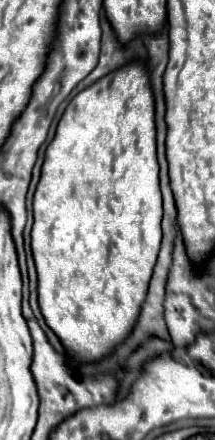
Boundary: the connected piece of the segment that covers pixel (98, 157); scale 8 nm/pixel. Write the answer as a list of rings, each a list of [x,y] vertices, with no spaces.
[[[133,60],[107,76],[99,78],[95,84],[89,88],[81,90],[65,108],[55,138],[47,146],[45,152],[45,162],[41,168],[41,180],[37,184],[35,196],[33,196],[33,232],[31,232],[31,248],[33,248],[33,258],[39,274],[39,306],[45,316],[47,326],[61,338],[71,364],[79,362],[89,362],[89,360],[99,360],[107,356],[113,346],[125,340],[125,336],[133,328],[133,320],[137,320],[137,308],[141,308],[141,300],[145,300],[145,288],[149,286],[149,276],[153,272],[153,264],[157,262],[157,252],[161,244],[161,192],[159,192],[159,164],[157,164],[157,154],[155,154],[155,98],[151,90],[151,78],[149,70],[141,60]]]

